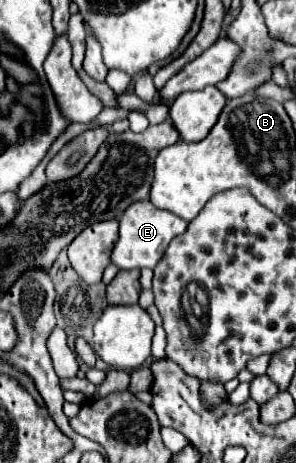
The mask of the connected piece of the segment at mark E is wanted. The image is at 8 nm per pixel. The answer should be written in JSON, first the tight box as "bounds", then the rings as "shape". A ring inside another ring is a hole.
{"bounds":[111,200,187,270],"shape":[[[141,200],[133,202],[129,210],[121,216],[121,226],[119,226],[119,240],[113,248],[111,262],[119,266],[121,270],[133,270],[133,268],[155,268],[155,264],[161,260],[161,254],[167,250],[169,242],[179,236],[181,232],[187,230],[187,222],[173,212],[161,210],[151,204],[151,200]]]}

